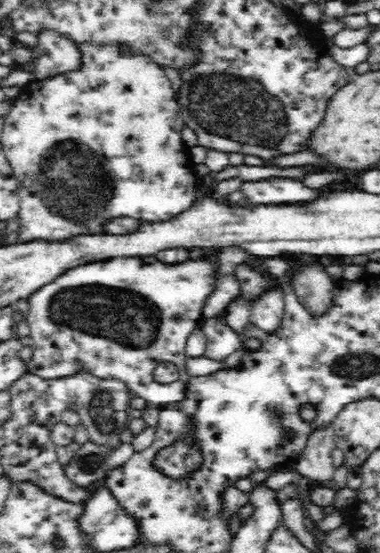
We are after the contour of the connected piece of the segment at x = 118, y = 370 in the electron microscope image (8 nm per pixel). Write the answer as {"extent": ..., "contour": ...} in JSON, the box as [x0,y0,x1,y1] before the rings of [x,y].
{"extent":[23,252,216,408],"contour":[[[209,252],[201,260],[187,259],[181,264],[157,262],[153,255],[122,256],[68,268],[25,298],[27,308],[23,319],[29,324],[33,354],[24,365],[30,373],[45,379],[58,379],[79,369],[89,369],[93,375],[105,379],[123,379],[129,391],[159,408],[183,401],[188,380],[162,385],[152,380],[153,371],[163,362],[171,362],[179,368],[185,366],[188,356],[184,344],[187,335],[204,320],[201,309],[203,301],[215,290],[212,275],[215,265],[216,255]]]}

